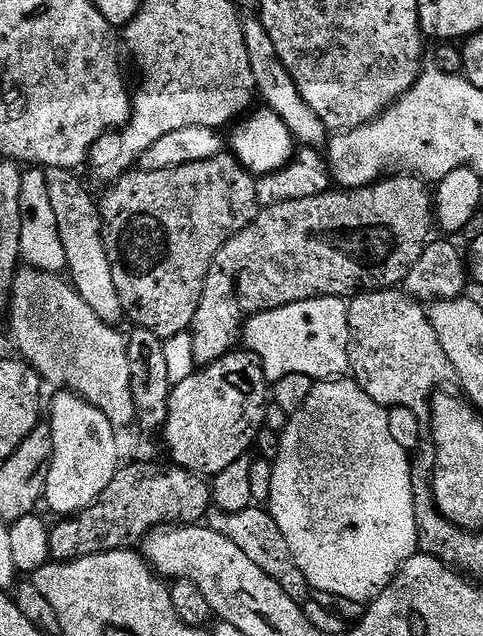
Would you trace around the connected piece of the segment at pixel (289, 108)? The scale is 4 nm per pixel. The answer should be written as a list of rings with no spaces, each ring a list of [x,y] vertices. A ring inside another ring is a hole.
[[[249,16],[243,18],[243,35],[245,36],[245,48],[249,52],[249,64],[253,68],[253,80],[260,99],[264,98],[266,109],[274,114],[280,114],[285,120],[285,124],[291,129],[291,137],[296,143],[307,148],[319,148],[328,141],[329,131],[327,126],[305,104],[301,92],[297,92],[297,84],[293,84],[293,76],[281,64],[281,56],[277,56],[277,48],[273,48],[273,40],[269,40],[269,32],[265,32],[263,23],[258,17]]]

